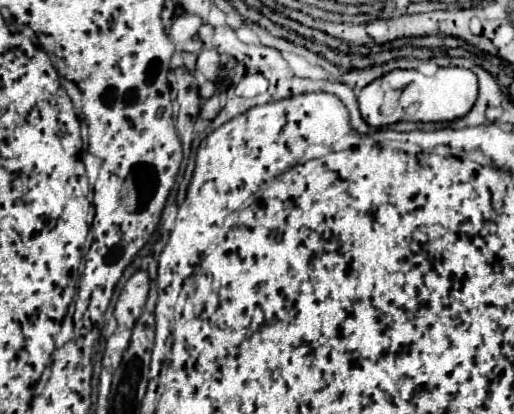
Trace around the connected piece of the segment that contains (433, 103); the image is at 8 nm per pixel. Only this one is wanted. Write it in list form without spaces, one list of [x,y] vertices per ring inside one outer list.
[[[446,66],[432,76],[424,76],[418,70],[390,70],[364,86],[358,94],[360,114],[372,128],[390,126],[394,122],[452,122],[470,112],[478,98],[478,78],[472,70]]]

